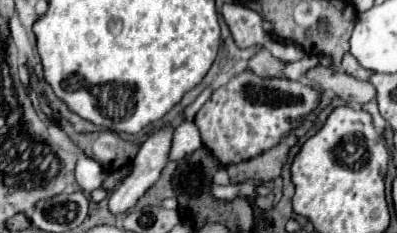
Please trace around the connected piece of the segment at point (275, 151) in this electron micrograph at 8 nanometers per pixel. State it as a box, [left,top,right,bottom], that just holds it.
[227,135,297,183]

